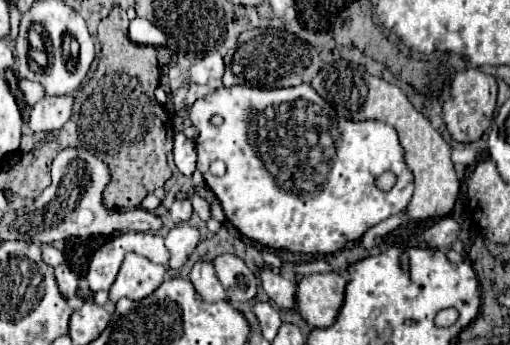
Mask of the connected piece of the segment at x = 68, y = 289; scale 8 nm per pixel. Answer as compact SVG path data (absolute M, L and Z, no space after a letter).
M62 264L62 266L58 266L58 268L54 270L54 276L56 276L56 282L58 282L60 294L62 294L66 300L74 298L74 296L76 296L76 290L78 290L78 278L76 278L76 274L74 274L66 264Z

